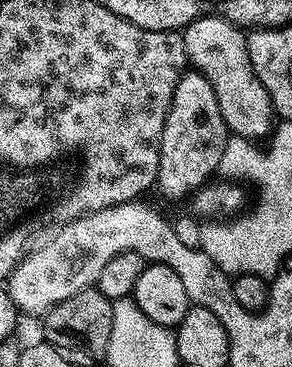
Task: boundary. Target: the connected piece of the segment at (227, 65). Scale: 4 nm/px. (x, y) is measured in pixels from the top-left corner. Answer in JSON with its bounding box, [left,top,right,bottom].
[181,16,276,140]

